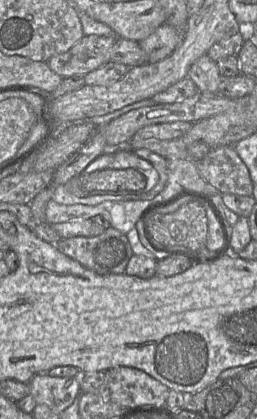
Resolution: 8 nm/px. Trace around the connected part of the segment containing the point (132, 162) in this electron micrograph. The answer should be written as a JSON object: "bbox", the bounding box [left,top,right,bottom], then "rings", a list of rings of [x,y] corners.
{"bbox":[81,147,158,192],"rings":[[[127,147],[110,149],[98,156],[81,172],[82,180],[85,176],[97,170],[128,168],[136,169],[146,178],[144,192],[150,191],[158,183],[157,170],[147,162],[147,159],[140,157],[135,151]]]}

